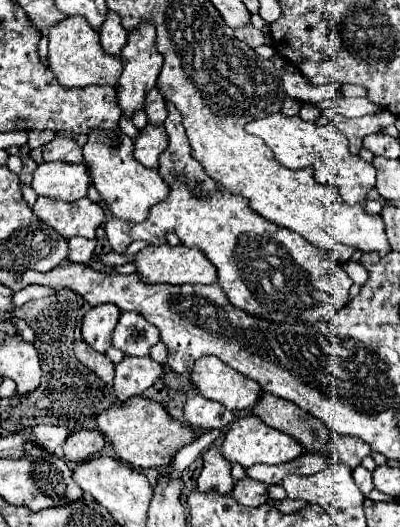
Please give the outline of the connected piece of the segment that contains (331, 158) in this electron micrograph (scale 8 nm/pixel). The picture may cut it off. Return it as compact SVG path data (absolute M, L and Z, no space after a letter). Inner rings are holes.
M278 112L278 114L270 114L270 116L262 118L262 120L252 120L252 122L248 122L244 128L246 128L248 134L260 136L260 138L266 142L266 146L272 150L274 158L276 158L278 162L282 162L284 166L288 166L288 168L306 168L306 166L310 166L310 168L314 170L316 182L338 186L338 188L340 188L340 194L344 196L344 200L346 200L348 204L364 202L368 190L374 188L374 184L376 184L376 170L374 170L374 166L368 164L368 162L364 162L360 156L352 156L352 154L348 152L348 140L346 140L346 136L342 134L342 130L338 130L334 124L324 124L324 126L320 126L320 124L314 124L314 122L304 122L304 120L300 120L298 116L288 118L288 116L284 116L284 114Z

